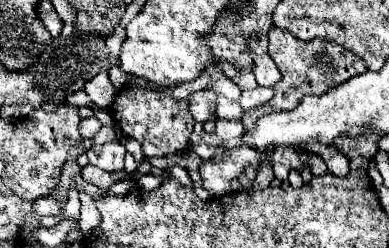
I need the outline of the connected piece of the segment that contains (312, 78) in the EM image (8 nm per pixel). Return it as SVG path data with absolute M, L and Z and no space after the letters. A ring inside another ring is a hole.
M275 25L269 29L267 37L269 37L269 55L273 57L273 61L281 69L283 79L275 85L275 95L273 95L271 101L267 101L263 107L259 107L251 113L245 113L245 117L241 119L245 129L253 129L255 121L265 113L291 111L301 103L303 97L321 95L327 89L331 89L335 85L341 85L341 83L349 81L351 77L367 71L367 65L355 53L349 53L347 49L341 49L341 45L337 45L333 41L321 41L321 39L301 41L295 35L291 35L287 29L275 27Z

